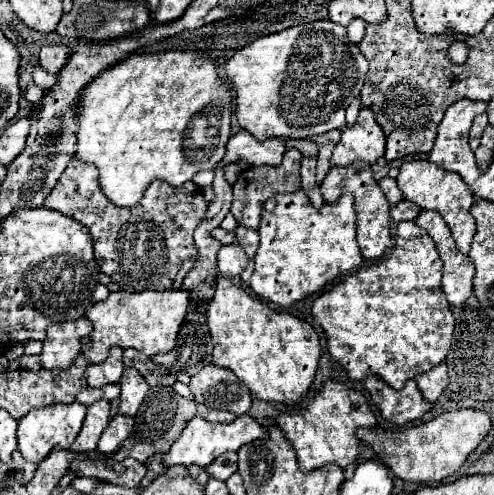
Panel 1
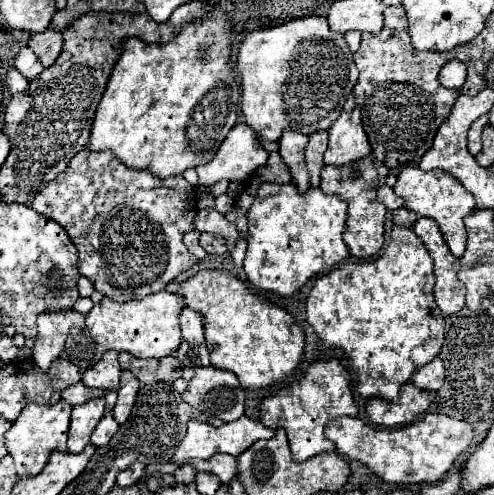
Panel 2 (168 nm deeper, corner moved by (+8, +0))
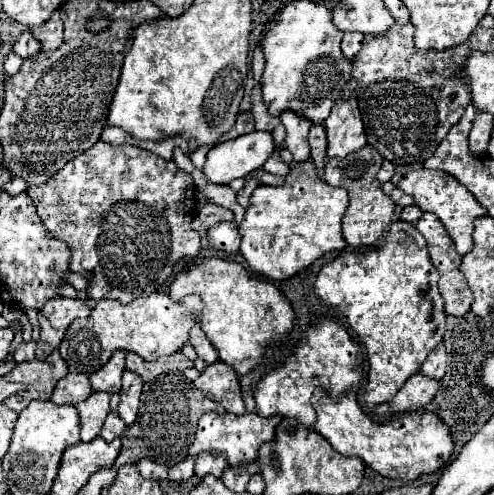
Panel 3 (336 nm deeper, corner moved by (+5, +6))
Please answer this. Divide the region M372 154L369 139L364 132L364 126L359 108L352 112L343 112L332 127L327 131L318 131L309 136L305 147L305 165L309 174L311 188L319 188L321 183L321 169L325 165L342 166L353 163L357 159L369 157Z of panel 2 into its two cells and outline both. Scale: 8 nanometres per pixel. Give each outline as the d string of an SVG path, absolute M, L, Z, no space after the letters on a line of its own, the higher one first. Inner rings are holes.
M359 108L353 109L352 112L343 112L332 127L328 129L328 147L324 152L323 160L325 165L342 166L353 163L357 159L369 157L372 154L369 139L364 132L364 126Z
M318 131L309 136L305 147L305 165L309 174L311 188L319 188L321 183L321 169L325 166L323 156L328 147L327 131Z

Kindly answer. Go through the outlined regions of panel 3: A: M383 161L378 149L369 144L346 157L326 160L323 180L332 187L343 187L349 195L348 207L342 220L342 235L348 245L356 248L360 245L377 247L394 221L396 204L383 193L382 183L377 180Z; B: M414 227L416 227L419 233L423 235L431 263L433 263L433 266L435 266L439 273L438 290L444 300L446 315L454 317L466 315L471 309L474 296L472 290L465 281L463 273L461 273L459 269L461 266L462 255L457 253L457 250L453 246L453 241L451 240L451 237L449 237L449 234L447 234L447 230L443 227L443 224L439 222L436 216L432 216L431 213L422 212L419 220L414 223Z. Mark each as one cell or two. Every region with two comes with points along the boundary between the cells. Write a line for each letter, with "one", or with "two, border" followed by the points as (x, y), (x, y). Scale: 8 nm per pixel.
A: one
B: one

